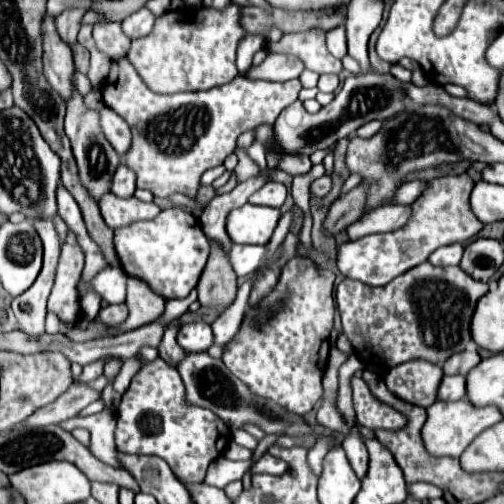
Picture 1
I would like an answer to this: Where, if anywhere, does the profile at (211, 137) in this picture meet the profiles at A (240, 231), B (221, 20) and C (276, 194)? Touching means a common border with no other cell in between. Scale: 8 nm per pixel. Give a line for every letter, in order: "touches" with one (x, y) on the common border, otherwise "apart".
A: apart
B: touches (175, 92)
C: apart

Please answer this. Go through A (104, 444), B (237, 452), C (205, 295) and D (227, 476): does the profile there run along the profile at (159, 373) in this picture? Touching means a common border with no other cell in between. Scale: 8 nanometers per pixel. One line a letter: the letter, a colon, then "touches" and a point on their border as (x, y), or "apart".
A: touches (115, 430)
B: touches (226, 446)
C: apart
D: touches (208, 467)

